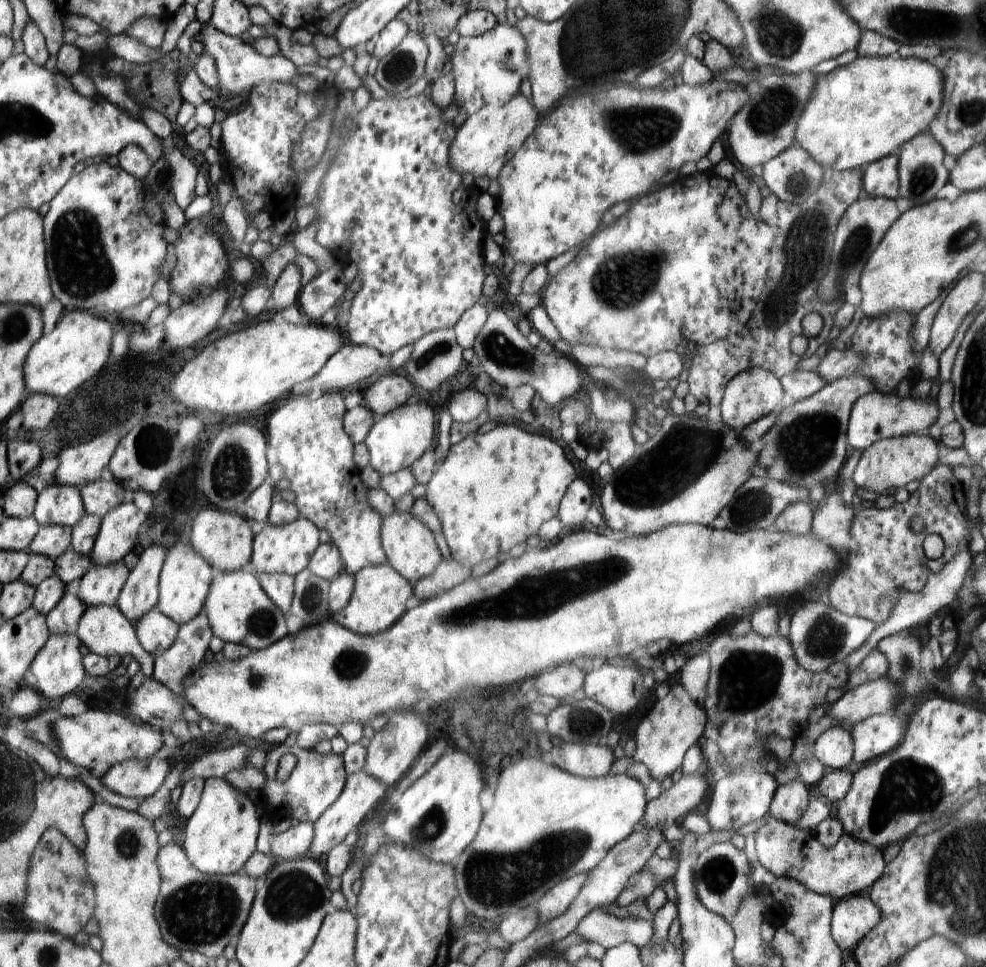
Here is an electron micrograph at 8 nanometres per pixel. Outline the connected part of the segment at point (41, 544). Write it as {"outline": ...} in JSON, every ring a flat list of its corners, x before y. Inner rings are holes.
{"outline":[[50,524,50,526,42,526,31,551,48,556,57,562,58,558,66,554,72,546,73,529,70,526]]}

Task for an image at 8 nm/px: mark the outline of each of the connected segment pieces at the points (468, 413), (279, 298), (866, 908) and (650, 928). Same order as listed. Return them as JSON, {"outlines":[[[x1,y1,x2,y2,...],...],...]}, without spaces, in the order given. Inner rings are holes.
{"outlines":[[[473,387,457,392,448,404,450,416,456,422,472,422,487,409,487,398]],[[296,264,284,268,271,291,270,309,273,314,282,313,290,304,296,303,303,288,300,276,300,267]],[[854,894,835,901,831,936,840,948,856,948,858,942,883,920,883,910,868,894]],[[602,908,592,910,578,924,576,934,586,942,598,943,605,949,630,942,636,947,648,944,654,934,654,922,644,918,618,918]]]}

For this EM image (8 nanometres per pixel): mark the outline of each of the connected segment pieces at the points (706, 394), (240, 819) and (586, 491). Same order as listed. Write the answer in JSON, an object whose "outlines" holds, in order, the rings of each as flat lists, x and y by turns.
{"outlines":[[[832,166,823,167,823,183,818,186,815,194,806,198,806,202,795,204,794,202,783,202,770,195,762,200,760,206,760,219,764,220,774,232,772,246,770,246,770,267,768,268,768,286,760,292,760,298,754,306,754,312,750,316,748,326,744,326,740,336,728,338,728,340,714,340,712,344,706,344,703,351,695,354,691,360,693,362,690,372,690,384,692,396,701,404,720,406,726,384,740,372,750,370,750,368,763,367,764,370,771,371,779,378,790,374,797,369,800,357,790,350,790,343,795,336,802,335,802,318,808,312,818,312,824,318,824,328,818,337,808,340,808,355,819,354,826,344,826,339,833,328,833,319,837,311,845,302,845,298,840,298,836,302,824,302,818,298,818,286,822,278,827,277,828,266,831,265,832,253,835,246,835,233,842,216,846,213,848,206,859,201,863,192,863,172,861,171,838,171]],[[221,777,207,781,198,811,186,821,186,838,182,841,188,857,199,870,207,874,236,874,242,871,246,860,254,854,260,822,256,808,246,793]],[[580,479,573,481,559,506,559,514,556,514,560,522,564,524,564,532,568,532,570,526,582,526,587,520,587,513,592,504,589,486]]]}

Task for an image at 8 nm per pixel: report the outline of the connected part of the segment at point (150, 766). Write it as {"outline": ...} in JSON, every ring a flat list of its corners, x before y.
{"outline":[[156,758,130,760,114,766,103,782,117,794,142,801,164,786,171,766,169,761]]}

